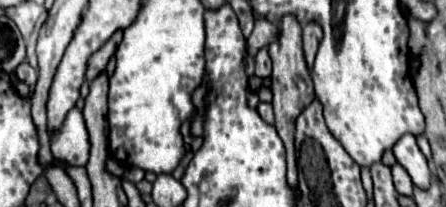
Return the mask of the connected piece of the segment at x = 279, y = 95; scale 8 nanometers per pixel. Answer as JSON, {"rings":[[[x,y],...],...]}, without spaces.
{"rings":[[[285,16],[281,20],[281,34],[275,42],[269,44],[269,56],[273,60],[273,74],[271,74],[271,90],[273,90],[273,110],[275,110],[275,128],[279,138],[285,144],[287,150],[287,182],[295,190],[297,188],[297,162],[295,162],[295,146],[293,146],[293,134],[295,134],[295,118],[303,112],[305,106],[309,106],[315,100],[311,74],[307,70],[305,58],[303,58],[303,46],[301,46],[301,26],[295,20],[295,16]]]}

